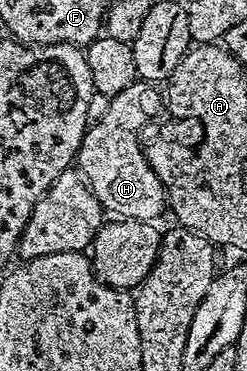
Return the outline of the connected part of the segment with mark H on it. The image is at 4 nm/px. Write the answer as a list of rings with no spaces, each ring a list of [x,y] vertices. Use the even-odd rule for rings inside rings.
[[[135,81],[128,85],[126,93],[116,93],[109,96],[110,104],[105,110],[104,117],[96,125],[87,127],[86,135],[76,156],[76,167],[83,179],[85,179],[90,191],[98,199],[103,212],[112,214],[122,221],[133,221],[135,223],[150,223],[163,210],[168,207],[167,188],[152,169],[149,168],[149,158],[140,142],[140,136],[145,132],[149,121],[152,119],[155,107],[163,102],[163,92],[153,83]]]

